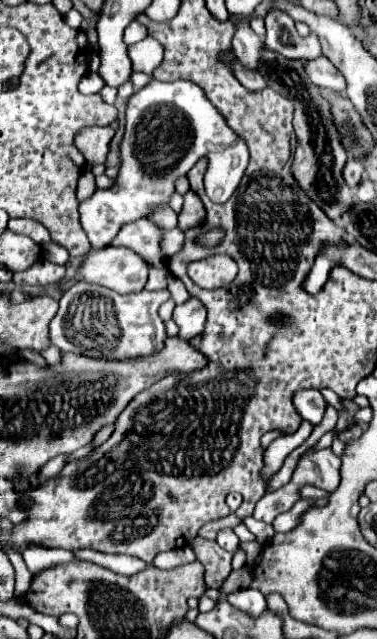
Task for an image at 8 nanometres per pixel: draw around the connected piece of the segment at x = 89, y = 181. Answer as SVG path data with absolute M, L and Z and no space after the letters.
M85 170L85 174L79 178L79 186L77 186L77 200L79 202L85 202L87 198L91 198L95 194L97 186L95 186L95 176Z

